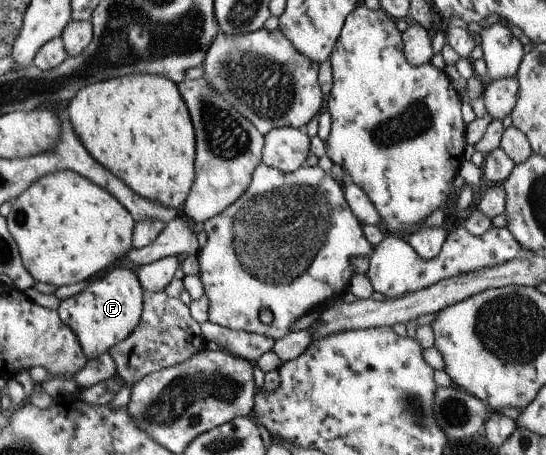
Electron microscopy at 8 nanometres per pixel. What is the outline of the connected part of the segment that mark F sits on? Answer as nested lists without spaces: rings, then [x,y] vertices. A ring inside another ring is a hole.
[[[115,264],[89,280],[88,285],[75,296],[62,300],[56,313],[63,324],[75,335],[82,353],[87,360],[97,358],[114,344],[123,340],[137,326],[142,306],[143,292],[137,275],[129,268]]]

